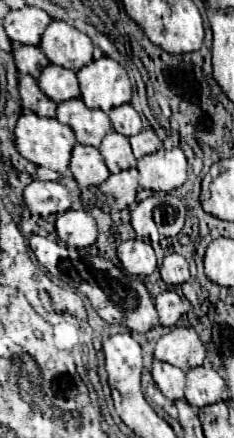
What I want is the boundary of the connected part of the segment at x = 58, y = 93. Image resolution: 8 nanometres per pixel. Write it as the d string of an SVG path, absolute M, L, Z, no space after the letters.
M47 65L41 71L37 83L39 83L41 91L55 103L75 99L81 95L75 71L69 71L69 69L57 67L57 65Z

